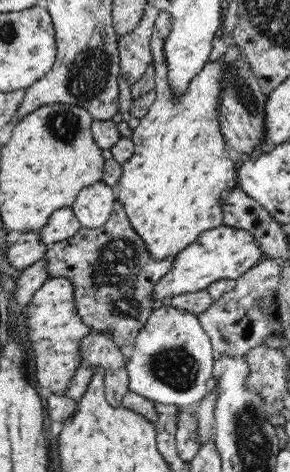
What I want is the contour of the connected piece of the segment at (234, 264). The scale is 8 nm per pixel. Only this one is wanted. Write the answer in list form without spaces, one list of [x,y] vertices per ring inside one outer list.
[[[221,225],[209,231],[203,231],[198,239],[175,256],[175,263],[172,264],[169,273],[163,275],[161,281],[155,285],[152,299],[161,301],[161,299],[175,298],[177,295],[204,291],[219,279],[236,281],[259,263],[263,255],[265,254],[259,248],[255,235],[243,229]]]

